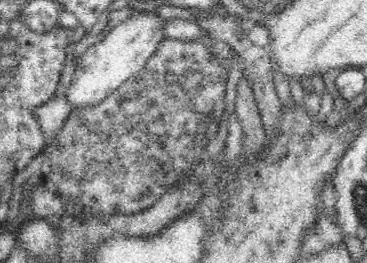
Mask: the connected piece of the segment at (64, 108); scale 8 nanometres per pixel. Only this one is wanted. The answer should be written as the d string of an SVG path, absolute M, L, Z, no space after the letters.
M65 94L58 98L53 97L50 102L34 110L45 140L45 145L43 146L44 155L48 156L48 146L52 144L52 140L56 138L60 128L63 128L64 122L66 122L72 110L72 105L68 102Z

